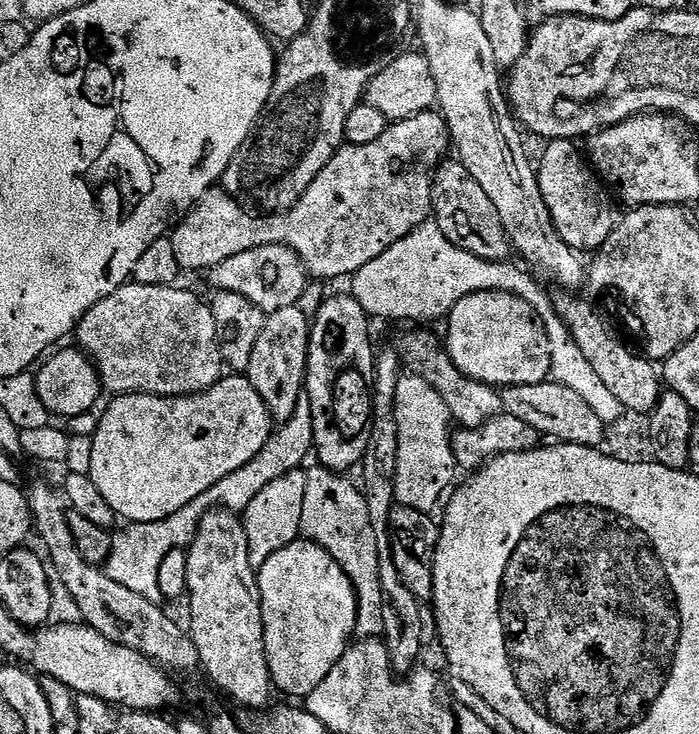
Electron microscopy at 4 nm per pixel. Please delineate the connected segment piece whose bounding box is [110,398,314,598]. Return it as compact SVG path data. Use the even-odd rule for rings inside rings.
M302 398L294 406L294 414L290 414L290 418L283 421L268 437L264 449L254 454L244 466L234 470L234 474L226 474L222 482L218 482L213 488L194 498L194 502L182 506L180 512L170 514L170 518L162 518L158 522L149 524L128 524L125 532L118 533L112 540L112 552L110 548L112 580L134 590L134 594L155 597L160 560L175 548L187 549L193 537L196 536L197 527L204 518L206 510L220 509L232 514L243 513L244 508L248 507L270 482L299 469L303 465L303 460L310 456L313 448L310 402Z

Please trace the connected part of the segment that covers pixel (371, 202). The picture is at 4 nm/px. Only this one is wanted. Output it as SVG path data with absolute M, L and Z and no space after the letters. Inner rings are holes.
M429 110L411 116L409 120L389 123L377 141L337 148L332 161L318 174L318 178L314 178L314 182L310 182L302 198L298 198L295 206L287 212L253 214L241 207L227 192L213 186L201 200L183 213L182 219L171 229L170 241L177 266L185 273L203 273L218 266L218 262L226 262L226 258L234 258L234 254L246 254L246 250L254 250L258 246L281 244L296 254L305 273L317 281L329 282L339 276L351 277L352 273L366 266L366 262L374 262L378 254L394 246L394 242L406 238L406 234L429 219L430 168L424 164L435 166L449 152L450 141L444 117L439 111Z

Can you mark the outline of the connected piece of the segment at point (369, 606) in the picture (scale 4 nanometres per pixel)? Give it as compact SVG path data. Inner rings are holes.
M323 466L307 469L303 477L304 497L301 502L300 531L311 543L325 548L348 576L356 593L355 635L372 638L383 629L382 606L384 595L380 589L375 537L370 531L368 511L363 491L343 475ZM360 560L364 564L360 564Z

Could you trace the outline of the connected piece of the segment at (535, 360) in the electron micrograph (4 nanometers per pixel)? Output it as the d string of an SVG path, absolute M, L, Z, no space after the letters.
M471 292L452 307L446 317L448 324L448 344L446 351L453 366L479 384L491 384L499 390L510 386L530 386L542 384L549 379L551 357L546 347L543 331L527 303L512 292Z

